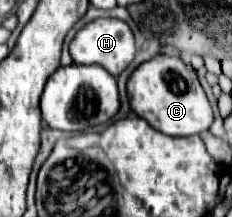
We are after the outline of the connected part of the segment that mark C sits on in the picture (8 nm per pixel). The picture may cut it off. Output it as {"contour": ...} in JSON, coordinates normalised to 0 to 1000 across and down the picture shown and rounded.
{"contour":[[[659,258],[659,276],[634,276],[625,295],[599,295],[573,341],[547,369],[547,442],[556,442],[556,488],[565,507],[642,562],[651,590],[668,590],[677,608],[703,608],[720,627],[832,627],[832,618],[866,618],[884,599],[901,599],[909,562],[918,562],[918,516],[909,516],[909,479],[849,369],[849,341],[823,304],[806,304],[772,258]]]}

